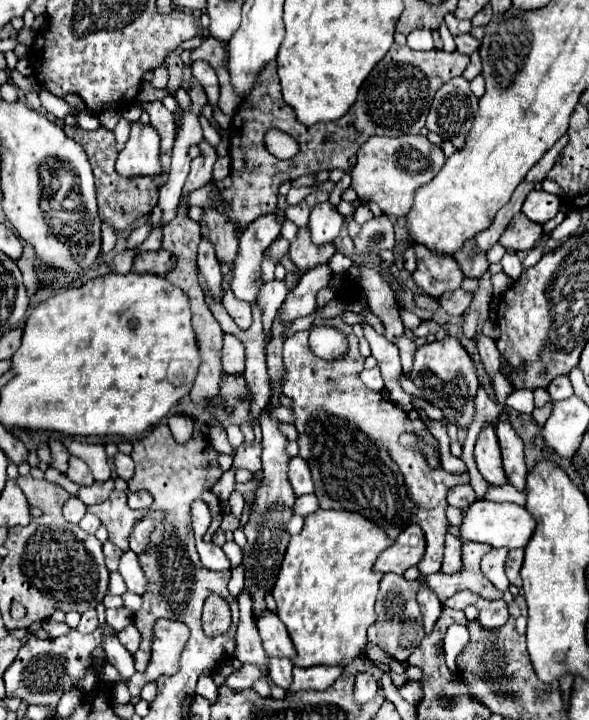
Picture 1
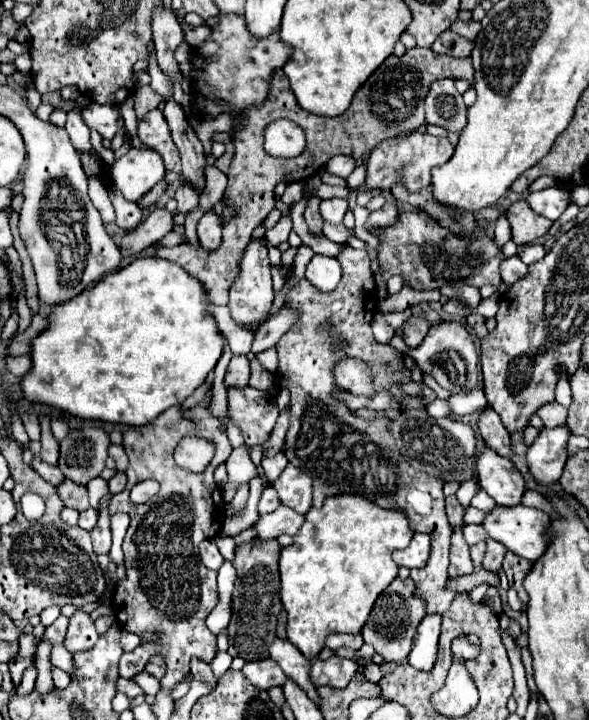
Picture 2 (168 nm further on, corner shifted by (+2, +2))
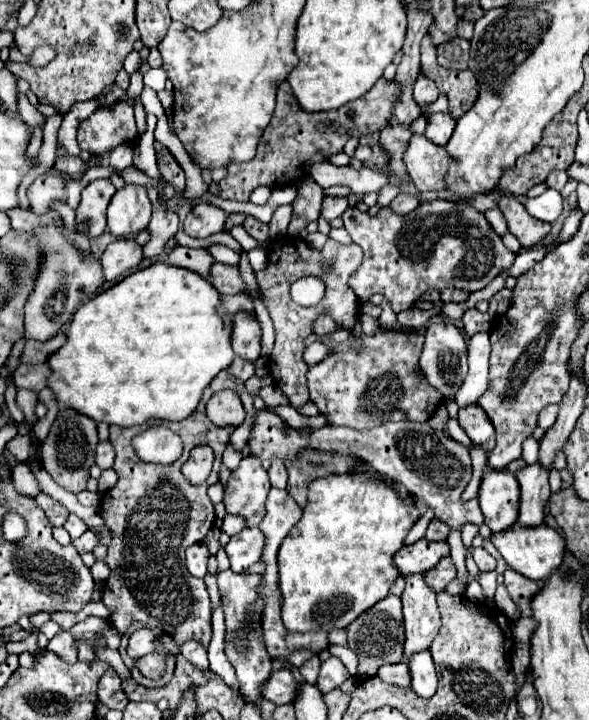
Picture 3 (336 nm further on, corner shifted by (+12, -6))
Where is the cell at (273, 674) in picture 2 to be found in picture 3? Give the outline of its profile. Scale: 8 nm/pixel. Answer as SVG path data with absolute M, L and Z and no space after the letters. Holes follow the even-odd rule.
M278 670L272 672L268 678L268 684L264 684L264 698L272 700L274 704L294 704L298 694L296 678L290 670Z

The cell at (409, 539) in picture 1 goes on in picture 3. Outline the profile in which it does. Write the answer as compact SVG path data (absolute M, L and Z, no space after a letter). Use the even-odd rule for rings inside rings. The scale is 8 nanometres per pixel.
M426 538L418 540L418 544L404 546L396 556L394 562L398 570L408 576L408 574L422 574L434 568L442 556L450 556L450 546L448 542L428 542Z

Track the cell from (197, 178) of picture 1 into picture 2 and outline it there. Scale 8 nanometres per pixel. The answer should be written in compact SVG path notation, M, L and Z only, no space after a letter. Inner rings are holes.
M182 184L176 190L174 200L178 202L178 212L186 212L186 210L192 210L198 204L198 192L194 188L190 188L188 184Z

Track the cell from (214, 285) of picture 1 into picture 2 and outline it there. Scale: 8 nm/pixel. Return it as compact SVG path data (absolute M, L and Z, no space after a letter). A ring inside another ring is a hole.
M212 210L206 212L198 222L198 240L200 240L200 246L208 252L216 250L222 242L222 226Z

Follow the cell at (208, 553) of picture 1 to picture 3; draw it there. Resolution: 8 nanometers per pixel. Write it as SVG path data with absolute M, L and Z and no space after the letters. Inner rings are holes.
M204 542L192 544L186 550L186 566L188 566L188 572L194 578L204 578L206 576L206 562L208 562L208 558L210 558L210 552L208 552L208 548L206 548Z

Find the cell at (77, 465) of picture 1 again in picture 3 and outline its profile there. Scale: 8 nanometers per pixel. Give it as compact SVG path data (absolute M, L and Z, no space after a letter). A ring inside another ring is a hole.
M60 408L58 416L50 428L50 434L40 444L40 464L54 478L56 484L78 494L78 492L86 490L86 482L88 482L86 478L90 478L88 470L94 464L96 446L98 446L96 422L92 418L80 414L74 408Z

